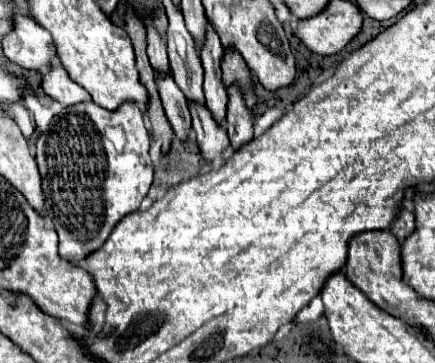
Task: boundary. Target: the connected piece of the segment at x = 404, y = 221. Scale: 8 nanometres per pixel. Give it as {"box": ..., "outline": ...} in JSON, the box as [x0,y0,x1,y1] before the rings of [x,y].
{"box":[390,209,416,243],"outline":[[[402,209],[400,215],[396,217],[396,221],[392,223],[390,231],[392,231],[392,235],[396,235],[396,239],[398,239],[400,243],[404,243],[404,239],[406,239],[408,235],[414,233],[414,227],[416,227],[416,223],[414,223],[414,215],[412,215],[410,211]]]}

